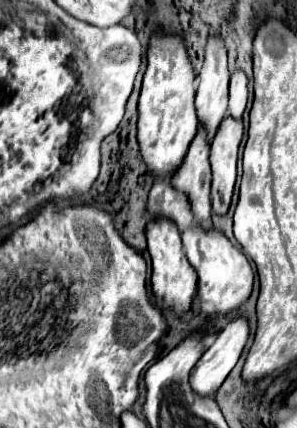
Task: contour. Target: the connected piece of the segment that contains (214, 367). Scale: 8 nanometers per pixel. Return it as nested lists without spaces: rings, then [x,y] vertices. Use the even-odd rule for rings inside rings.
[[[244,317],[232,319],[216,337],[212,347],[204,351],[190,373],[190,387],[198,397],[214,397],[224,379],[240,359],[248,341],[248,321]]]

